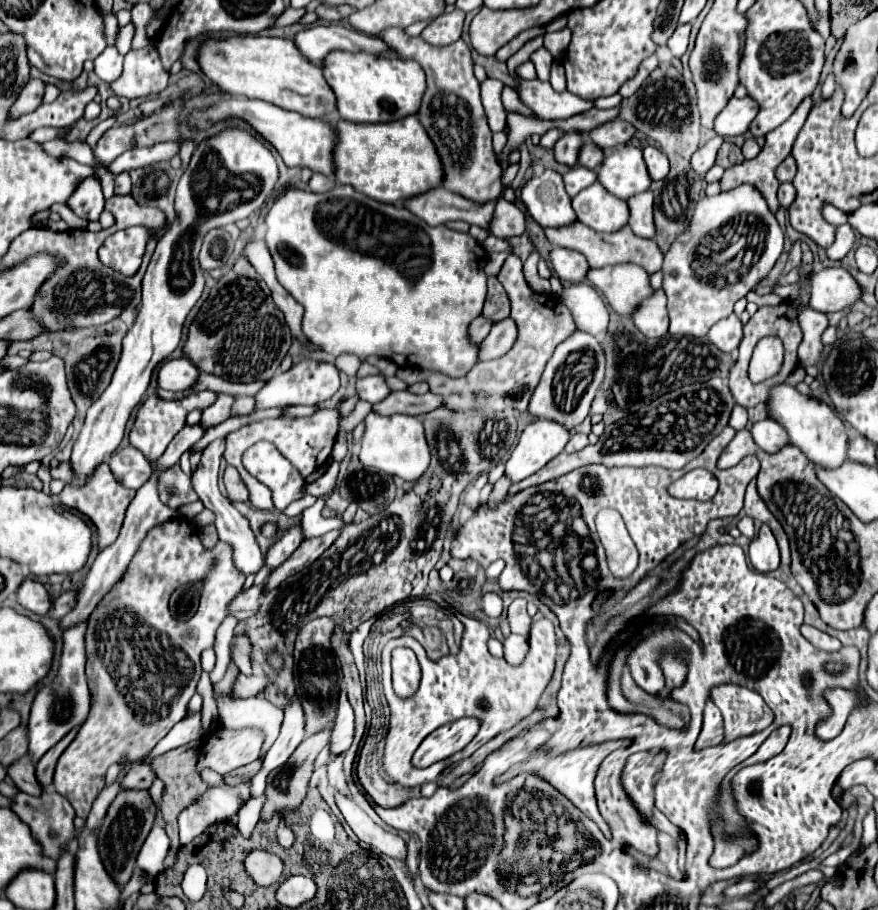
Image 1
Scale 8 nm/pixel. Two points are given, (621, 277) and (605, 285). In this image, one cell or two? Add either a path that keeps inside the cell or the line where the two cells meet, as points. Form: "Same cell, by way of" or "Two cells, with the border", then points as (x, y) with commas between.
Same cell, by way of (612, 280)

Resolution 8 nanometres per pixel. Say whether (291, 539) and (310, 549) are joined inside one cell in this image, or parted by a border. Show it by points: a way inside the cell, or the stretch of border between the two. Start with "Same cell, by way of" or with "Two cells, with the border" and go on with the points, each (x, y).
Two cells, with the border (270, 571), (274, 570), (275, 567), (280, 566), (282, 562), (285, 562), (294, 553), (294, 550), (298, 549), (298, 546), (300, 546), (304, 539)

